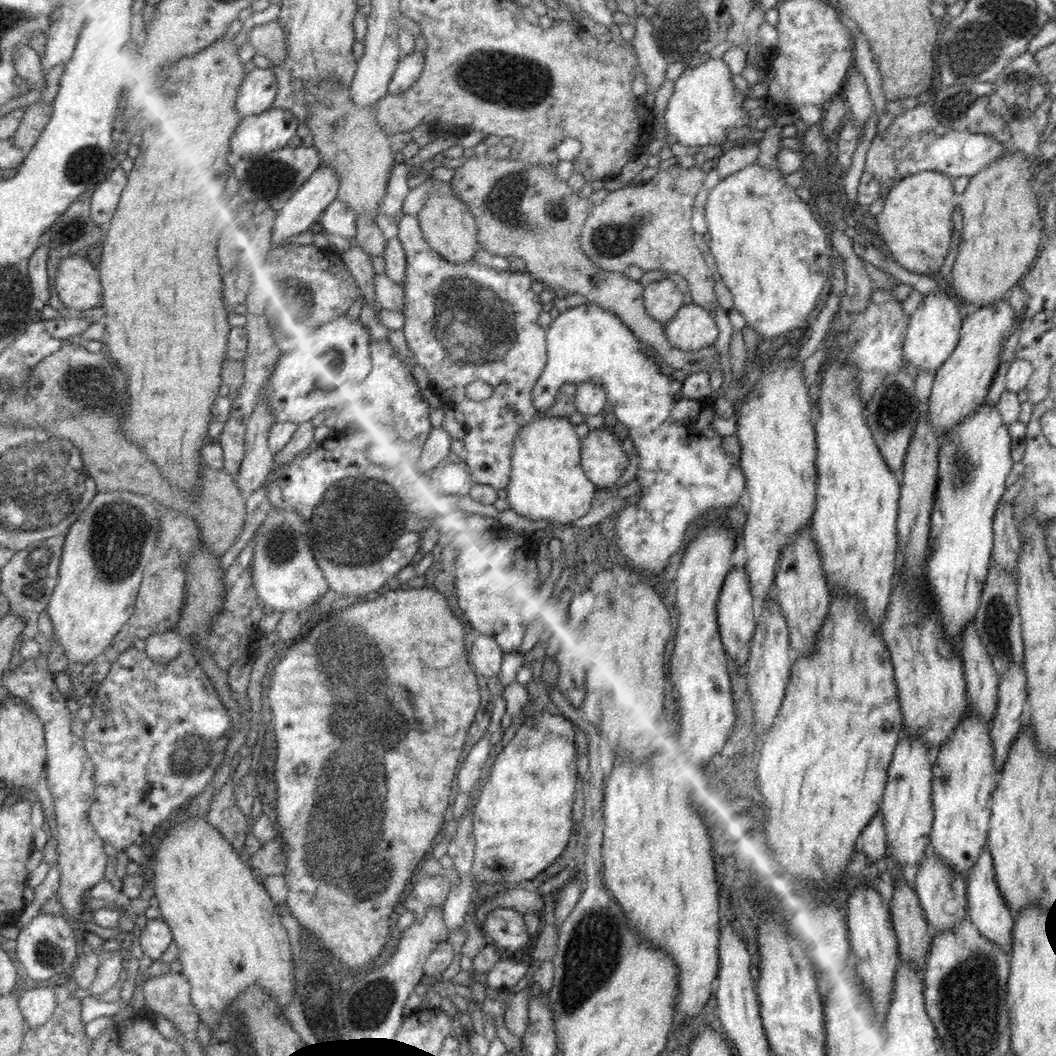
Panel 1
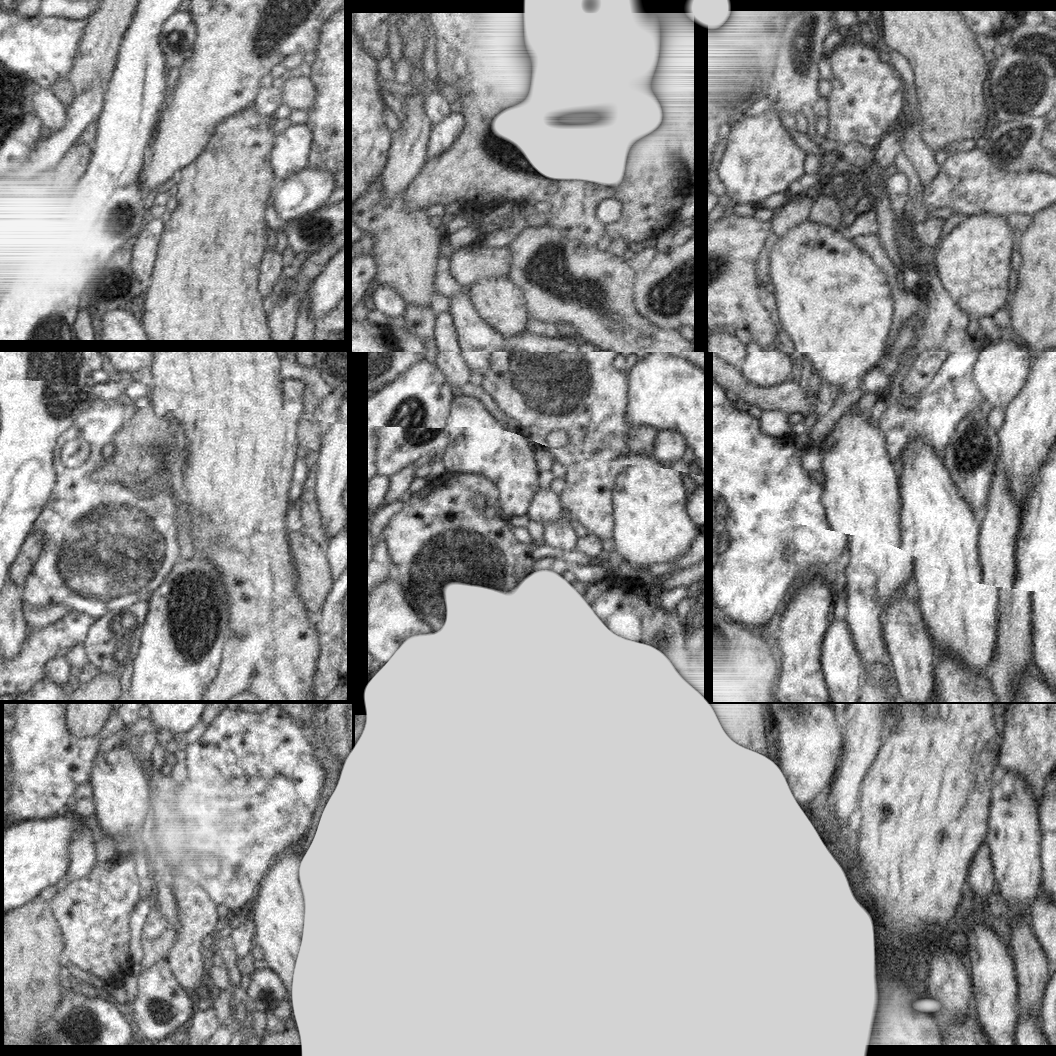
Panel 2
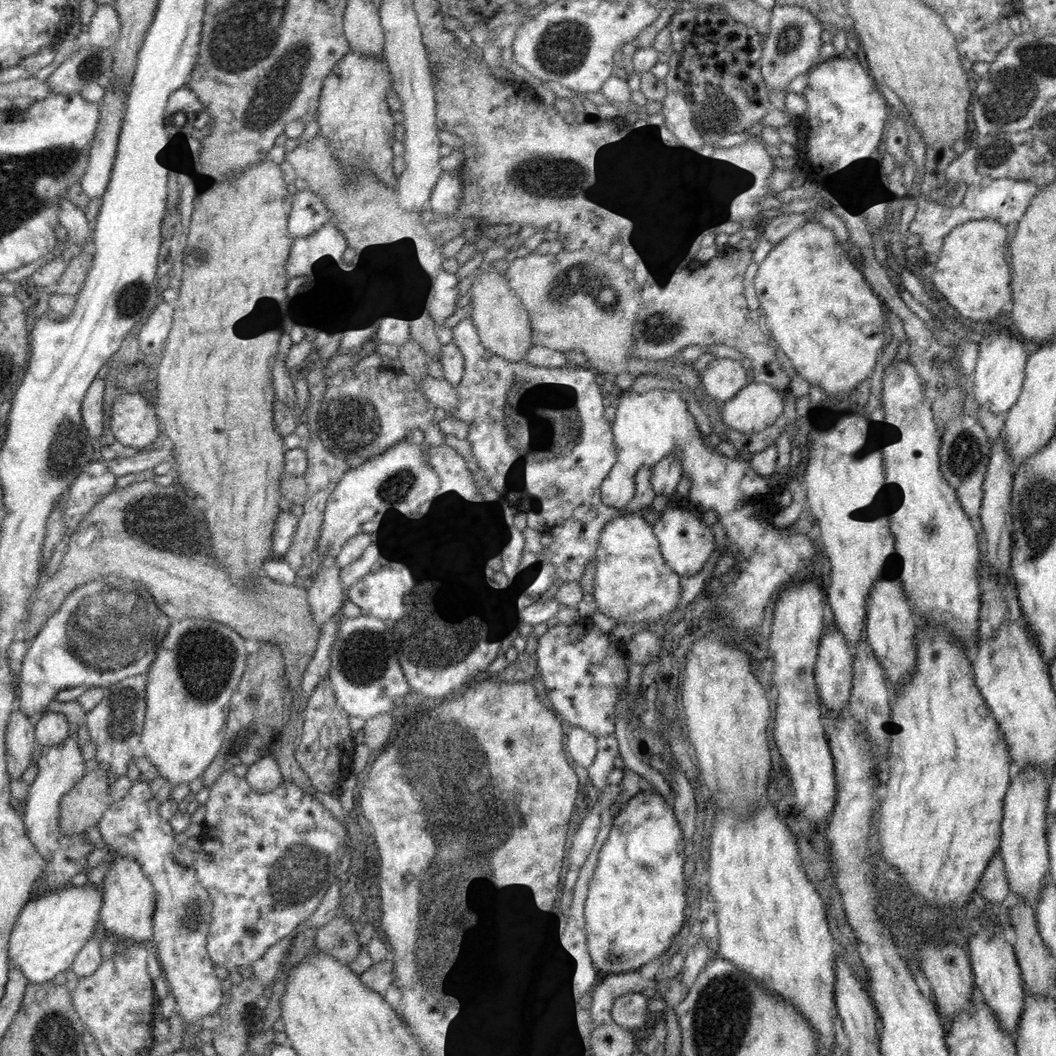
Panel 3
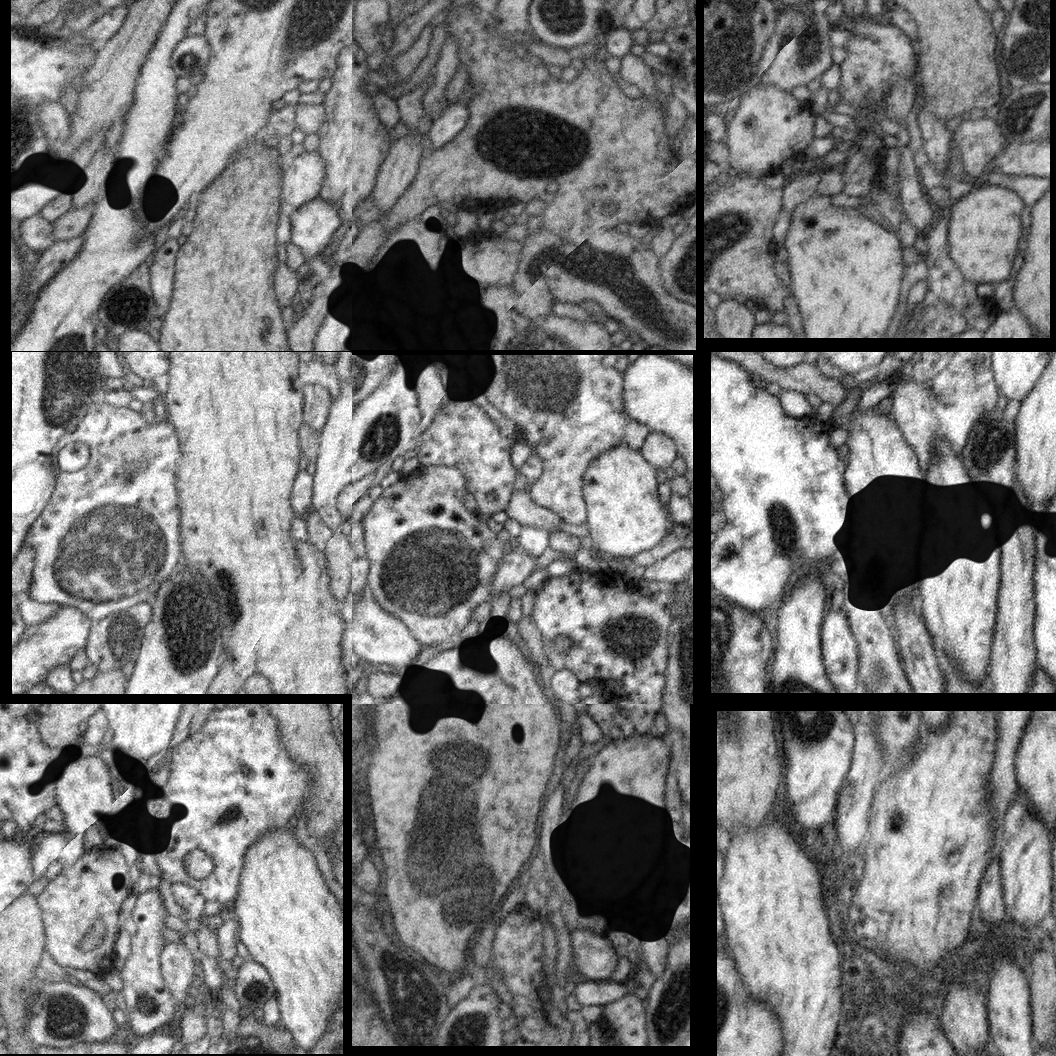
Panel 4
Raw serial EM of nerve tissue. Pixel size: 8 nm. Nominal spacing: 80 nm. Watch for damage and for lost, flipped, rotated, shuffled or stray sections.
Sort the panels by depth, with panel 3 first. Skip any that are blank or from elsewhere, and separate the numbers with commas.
3, 1, 2, 4

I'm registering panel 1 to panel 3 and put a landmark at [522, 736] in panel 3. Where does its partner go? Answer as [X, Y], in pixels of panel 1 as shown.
[428, 640]

